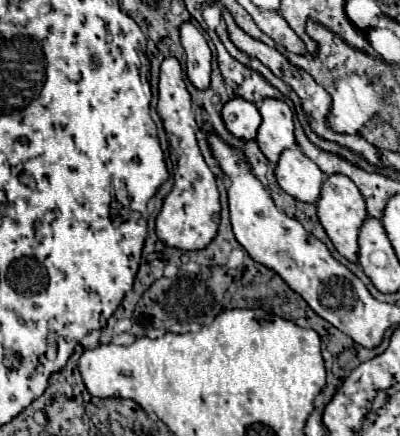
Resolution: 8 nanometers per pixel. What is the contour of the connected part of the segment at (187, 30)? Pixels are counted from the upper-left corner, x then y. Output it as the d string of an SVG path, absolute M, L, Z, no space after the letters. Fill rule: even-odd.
M191 23L181 25L181 43L187 53L187 77L197 89L207 89L211 79L211 49Z

